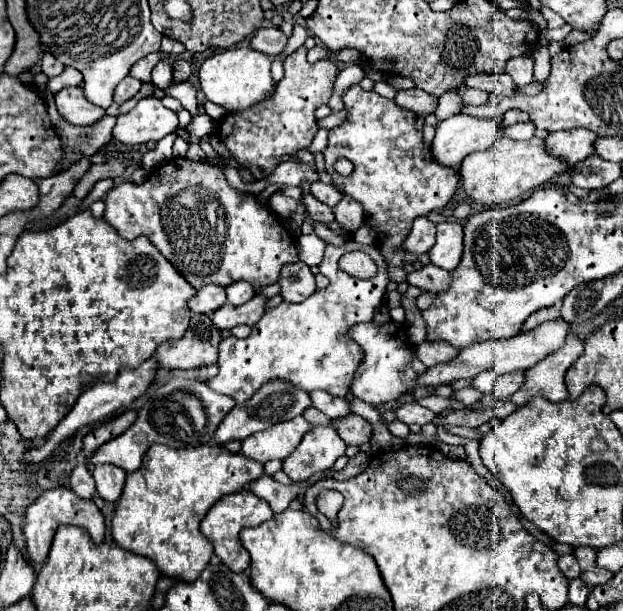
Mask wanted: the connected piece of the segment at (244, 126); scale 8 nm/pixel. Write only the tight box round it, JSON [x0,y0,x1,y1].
[220,46,338,180]

